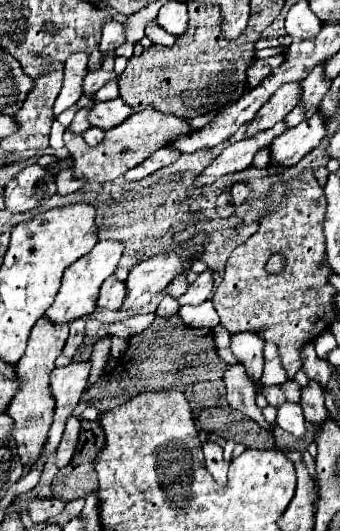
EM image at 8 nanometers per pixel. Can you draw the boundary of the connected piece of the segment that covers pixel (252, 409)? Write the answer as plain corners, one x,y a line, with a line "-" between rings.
243,364
229,366
229,370
225,372
225,386
227,386
227,402
231,408
241,410
251,420
255,420
261,428
271,430
271,424
263,418
261,408
255,404
257,386
247,378

